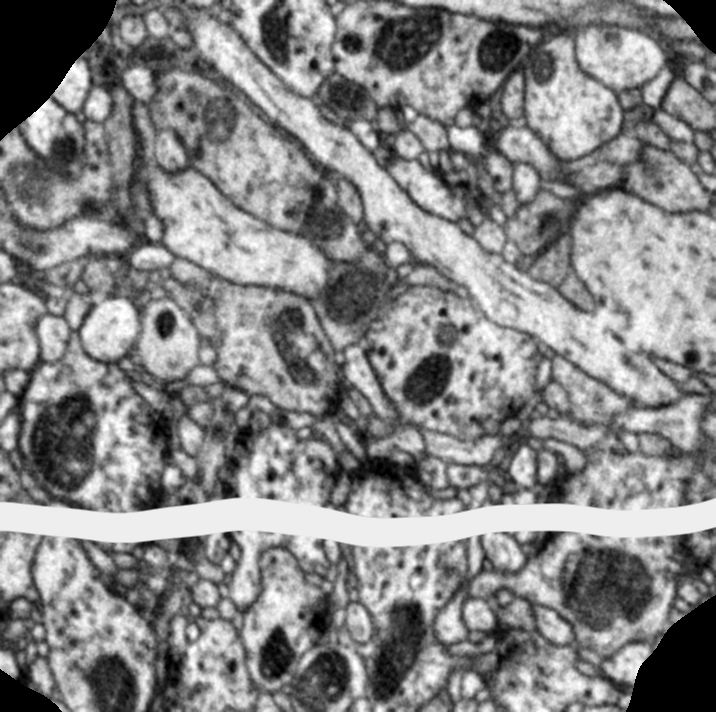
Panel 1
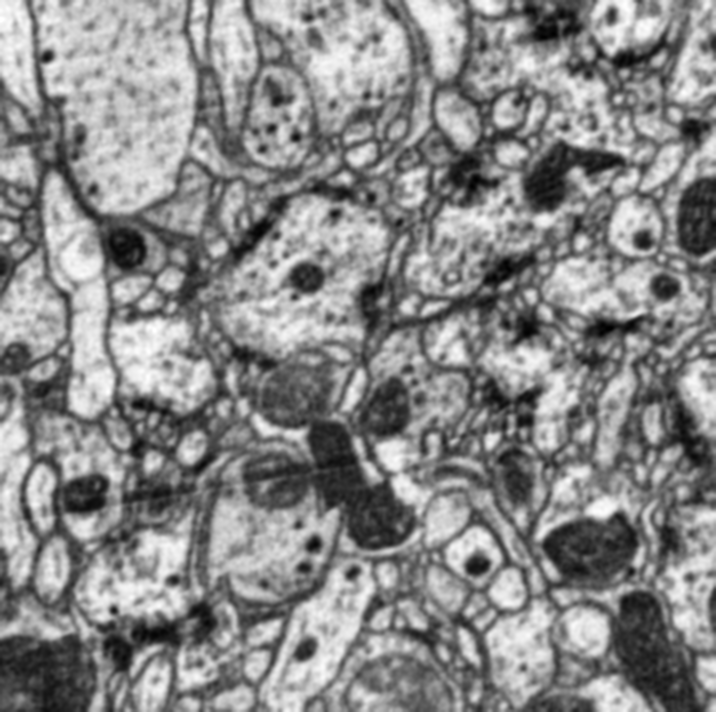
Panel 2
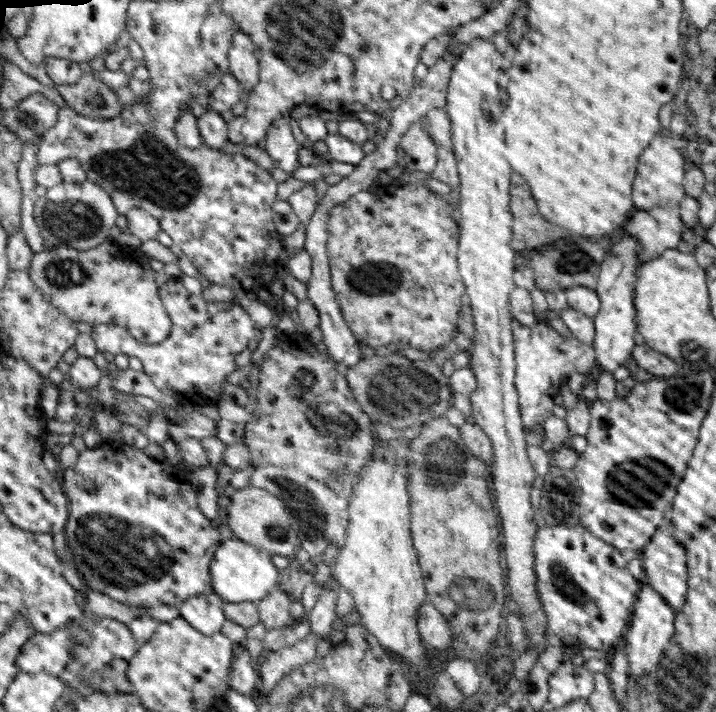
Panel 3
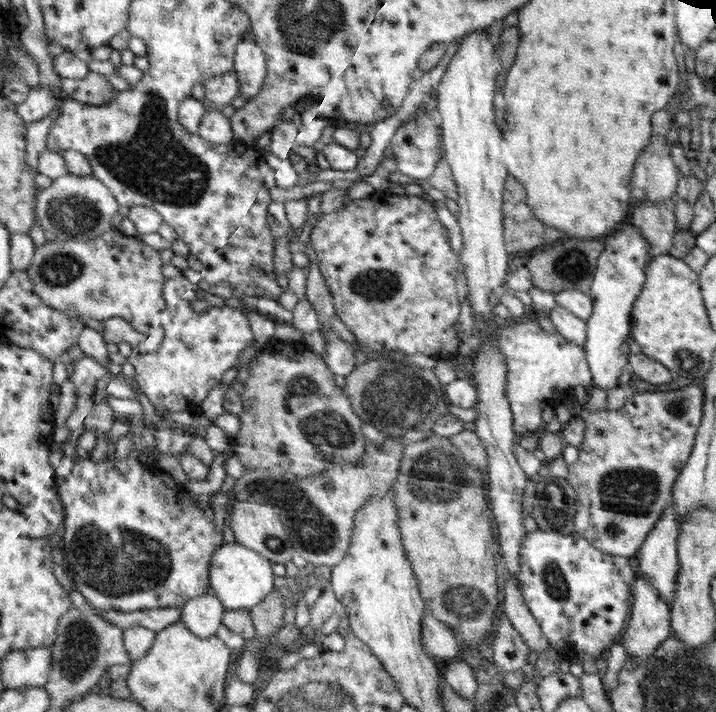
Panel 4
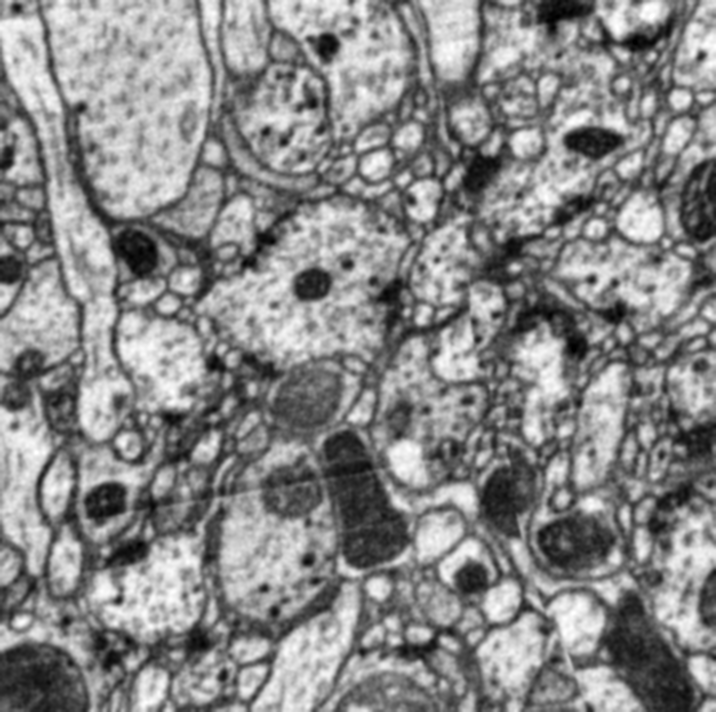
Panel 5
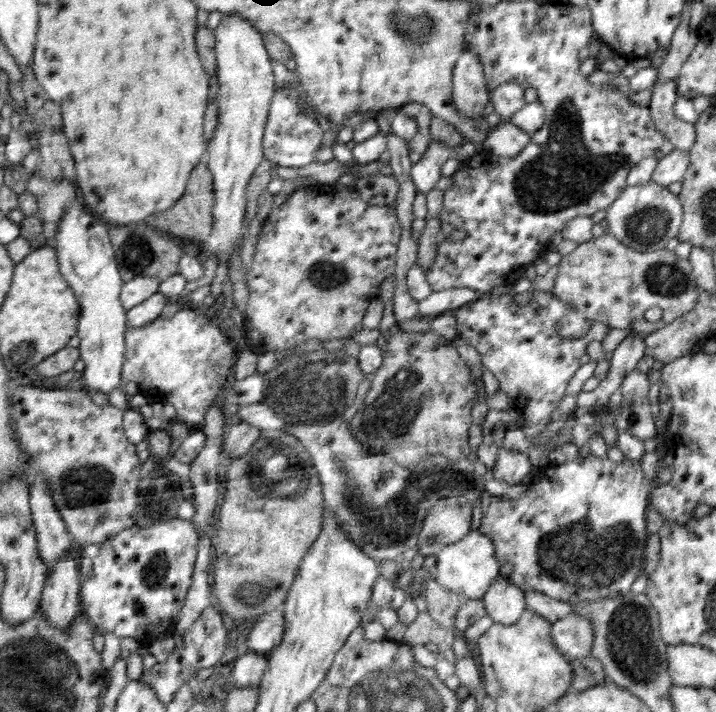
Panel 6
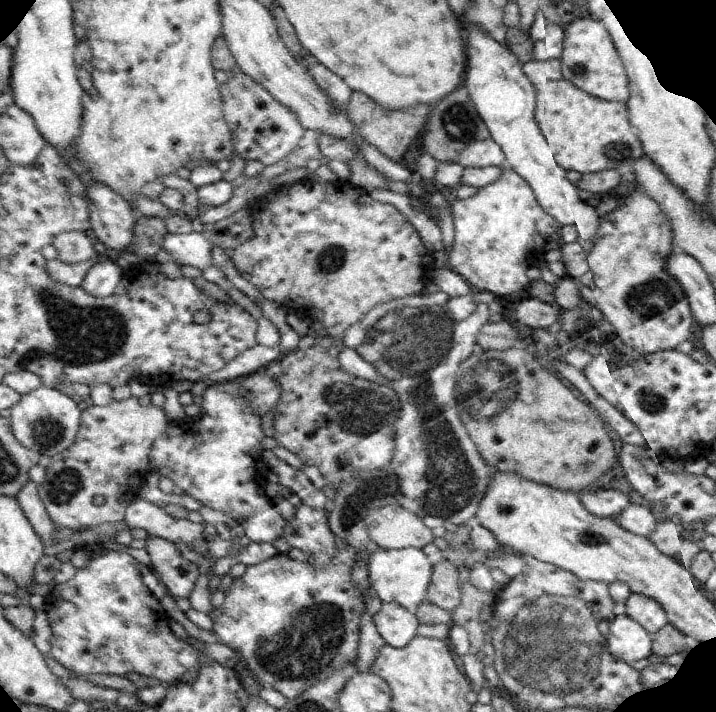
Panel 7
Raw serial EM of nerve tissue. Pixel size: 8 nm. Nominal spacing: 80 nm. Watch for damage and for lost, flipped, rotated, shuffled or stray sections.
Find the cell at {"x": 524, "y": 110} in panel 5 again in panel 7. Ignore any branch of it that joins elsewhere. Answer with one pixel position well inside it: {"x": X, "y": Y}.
{"x": 73, "y": 248}

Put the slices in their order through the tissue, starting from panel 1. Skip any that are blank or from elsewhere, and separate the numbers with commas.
1, 3, 4, 6, 7, 2, 5

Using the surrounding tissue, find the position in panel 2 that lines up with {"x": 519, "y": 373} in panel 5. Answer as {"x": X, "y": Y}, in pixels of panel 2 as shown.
{"x": 513, "y": 390}

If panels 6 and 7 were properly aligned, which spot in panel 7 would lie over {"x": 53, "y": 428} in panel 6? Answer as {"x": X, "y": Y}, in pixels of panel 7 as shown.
{"x": 642, "y": 229}

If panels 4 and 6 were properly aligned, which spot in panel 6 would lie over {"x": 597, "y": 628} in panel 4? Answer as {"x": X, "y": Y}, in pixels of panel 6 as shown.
{"x": 113, "y": 620}

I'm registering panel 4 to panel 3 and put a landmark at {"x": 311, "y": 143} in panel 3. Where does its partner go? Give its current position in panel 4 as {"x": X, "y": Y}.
{"x": 306, "y": 151}

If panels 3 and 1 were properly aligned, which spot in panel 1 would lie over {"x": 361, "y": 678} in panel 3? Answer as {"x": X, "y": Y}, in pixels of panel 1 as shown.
{"x": 88, "y": 173}

